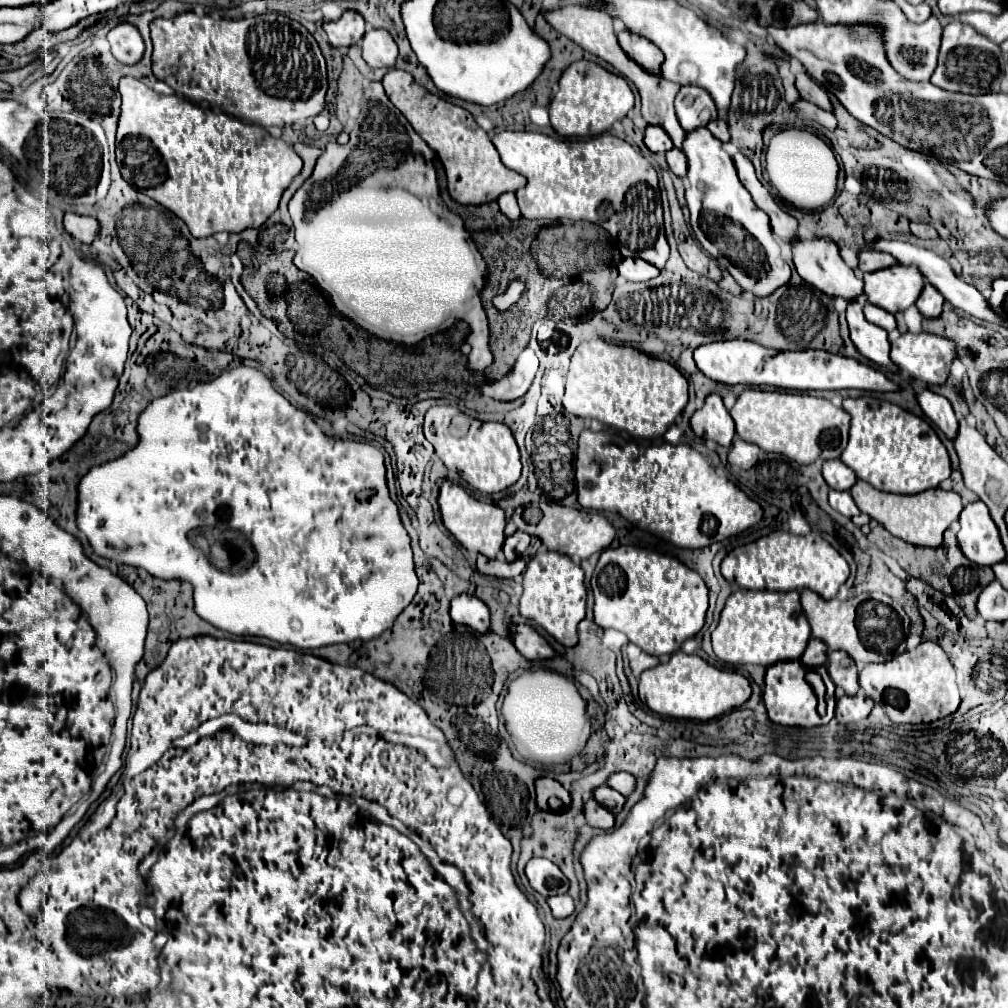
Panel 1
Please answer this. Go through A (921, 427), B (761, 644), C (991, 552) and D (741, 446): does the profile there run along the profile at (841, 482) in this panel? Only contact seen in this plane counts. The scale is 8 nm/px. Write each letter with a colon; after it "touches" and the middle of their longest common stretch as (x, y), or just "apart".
A: touches (849, 467)
B: apart
C: apart
D: apart

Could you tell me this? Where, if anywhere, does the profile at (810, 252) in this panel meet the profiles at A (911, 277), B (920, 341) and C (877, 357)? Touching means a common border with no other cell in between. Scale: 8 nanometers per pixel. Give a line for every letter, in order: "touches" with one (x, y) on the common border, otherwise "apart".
A: touches (862, 287)
B: apart
C: touches (852, 299)

